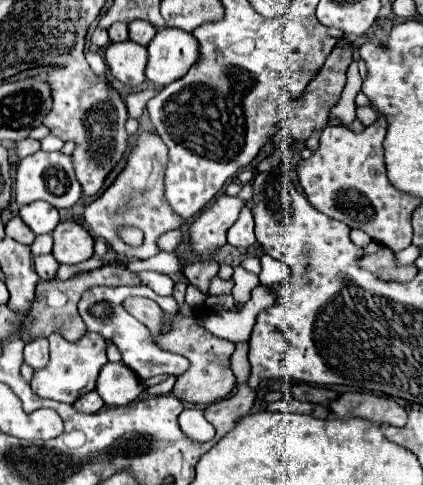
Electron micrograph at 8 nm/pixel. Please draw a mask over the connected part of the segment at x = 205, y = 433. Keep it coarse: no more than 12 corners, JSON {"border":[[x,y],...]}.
{"border":[[186,408],[178,417],[182,432],[196,442],[214,438],[203,410]]}

